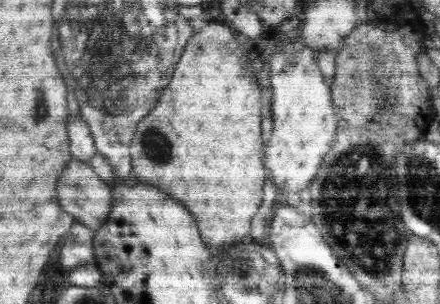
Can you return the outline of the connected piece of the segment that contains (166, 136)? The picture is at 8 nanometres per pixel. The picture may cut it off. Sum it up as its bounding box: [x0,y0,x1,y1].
[129,23,266,247]

